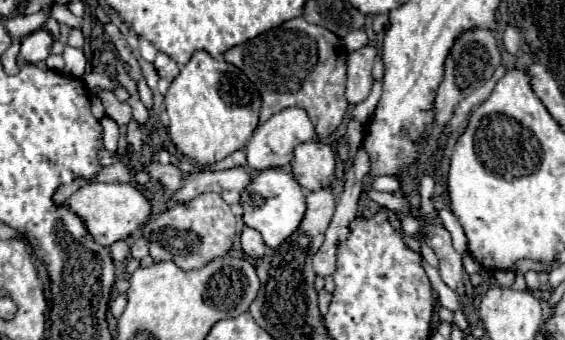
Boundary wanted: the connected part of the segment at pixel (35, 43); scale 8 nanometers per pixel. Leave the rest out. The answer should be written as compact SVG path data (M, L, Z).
M36 30L30 36L22 38L20 42L20 52L18 52L18 64L38 64L44 62L50 54L54 38L48 30Z

